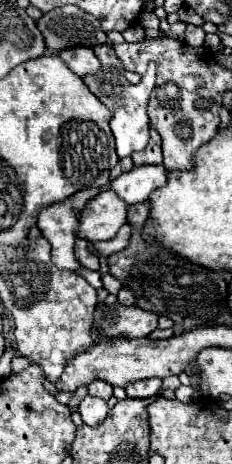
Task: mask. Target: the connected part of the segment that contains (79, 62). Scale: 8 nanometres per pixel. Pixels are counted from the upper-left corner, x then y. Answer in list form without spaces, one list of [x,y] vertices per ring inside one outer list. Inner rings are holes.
[[[72,47],[72,49],[64,49],[60,53],[60,57],[66,61],[66,65],[80,77],[98,73],[102,69],[100,59],[96,57],[96,53],[90,47]]]

